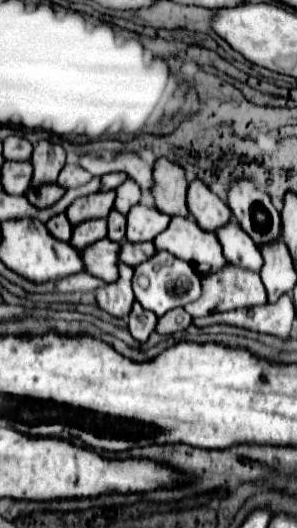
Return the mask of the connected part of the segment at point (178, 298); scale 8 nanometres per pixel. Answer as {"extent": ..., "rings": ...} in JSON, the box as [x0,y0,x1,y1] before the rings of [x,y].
{"extent":[133,250,201,316],"rings":[[[157,250],[157,254],[153,254],[147,262],[141,262],[133,268],[133,294],[135,300],[145,308],[155,312],[157,316],[165,314],[171,308],[177,306],[185,306],[187,302],[193,302],[199,298],[201,294],[201,282],[199,282],[199,274],[193,270],[193,266],[189,266],[187,262],[175,258],[173,254],[165,252],[165,250]]]}

